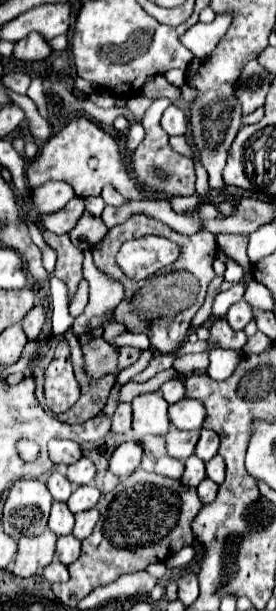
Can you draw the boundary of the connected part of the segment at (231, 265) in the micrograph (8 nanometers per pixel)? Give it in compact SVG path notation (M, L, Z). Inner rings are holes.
M226 256L226 272L224 272L224 280L226 282L238 282L240 278L242 278L242 266L236 262L236 260L232 260L232 258L228 258Z

